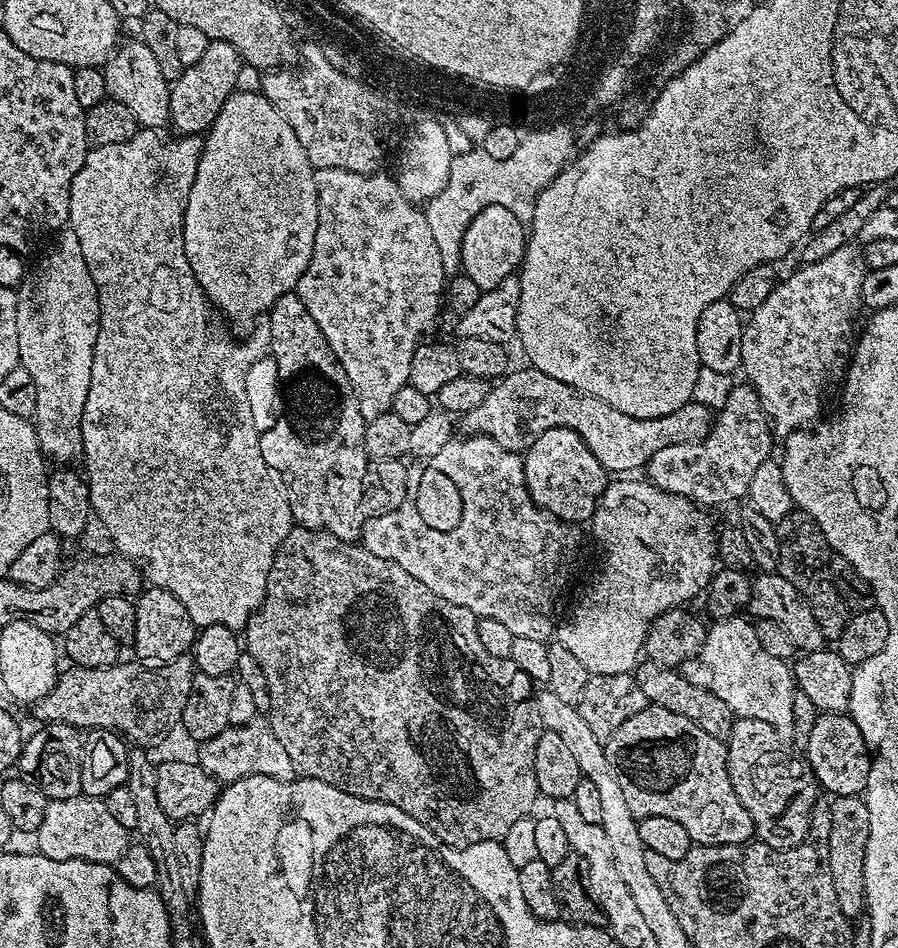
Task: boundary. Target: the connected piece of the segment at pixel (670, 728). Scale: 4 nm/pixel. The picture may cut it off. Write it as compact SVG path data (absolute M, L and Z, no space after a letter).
M649 704L646 710L638 710L638 714L634 714L634 718L626 718L626 722L622 722L622 726L618 726L618 730L614 730L612 737L606 741L604 749L606 758L610 758L610 762L614 766L614 774L618 774L618 783L622 786L622 794L626 798L626 803L630 805L630 814L634 814L637 821L651 816L674 818L674 822L680 823L686 830L686 834L690 834L693 845L746 844L753 839L754 822L750 818L746 806L742 806L742 802L738 802L738 794L734 794L734 786L730 786L728 750L725 741L714 738L714 734L706 734L706 730L702 730L702 726L694 726L694 722L690 722L690 718L682 718L682 714L673 714L671 710L666 710L662 706Z

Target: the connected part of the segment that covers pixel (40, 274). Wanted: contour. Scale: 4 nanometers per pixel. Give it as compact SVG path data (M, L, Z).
M65 226L55 233L52 242L52 249L33 268L31 265L18 289L18 354L20 367L30 370L38 390L34 423L40 451L49 461L68 466L79 461L84 450L82 410L86 394L90 394L90 366L100 329L100 303L94 278L90 278L86 258L82 258L78 234Z

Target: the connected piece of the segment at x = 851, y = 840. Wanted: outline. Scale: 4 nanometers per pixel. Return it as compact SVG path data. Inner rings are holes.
M863 795L832 796L830 834L827 839L830 878L834 878L834 894L838 894L838 906L842 914L849 918L859 917L866 908L866 842L869 838L870 810L867 799Z

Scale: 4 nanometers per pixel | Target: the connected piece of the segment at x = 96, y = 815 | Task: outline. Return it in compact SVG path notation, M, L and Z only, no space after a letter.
M79 795L74 798L49 800L42 824L34 833L39 855L55 860L89 860L95 864L115 865L116 859L128 849L130 830L117 822L106 810L103 799Z

